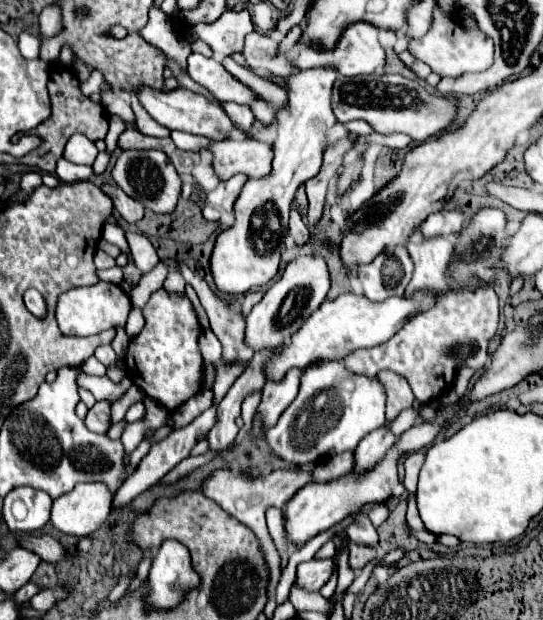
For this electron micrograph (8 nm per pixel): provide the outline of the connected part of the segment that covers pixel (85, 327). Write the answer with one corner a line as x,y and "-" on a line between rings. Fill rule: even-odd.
106,281
62,293
56,307
58,327
64,335
76,337
89,337
107,329
114,329
114,325
124,325
128,313
130,313
130,299
126,297
126,293
118,285

